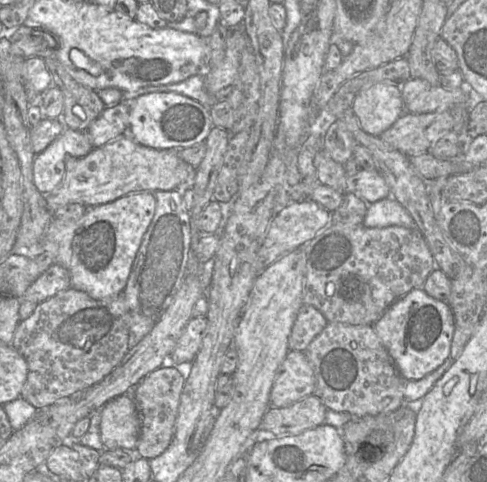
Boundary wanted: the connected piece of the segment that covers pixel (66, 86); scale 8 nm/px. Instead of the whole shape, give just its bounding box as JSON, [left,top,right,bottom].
[44,57,105,131]

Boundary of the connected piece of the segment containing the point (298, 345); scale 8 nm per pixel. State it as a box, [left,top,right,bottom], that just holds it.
[288,305,327,351]

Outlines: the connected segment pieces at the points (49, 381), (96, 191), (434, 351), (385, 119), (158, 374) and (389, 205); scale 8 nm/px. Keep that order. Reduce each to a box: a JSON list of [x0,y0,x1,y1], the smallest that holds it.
[[12,287,129,410],[45,135,194,212],[373,287,455,381],[352,82,406,136],[131,363,186,460],[363,196,417,229]]

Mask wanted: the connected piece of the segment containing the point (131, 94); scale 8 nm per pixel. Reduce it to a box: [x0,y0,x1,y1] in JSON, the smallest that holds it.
[123,73,217,108]

